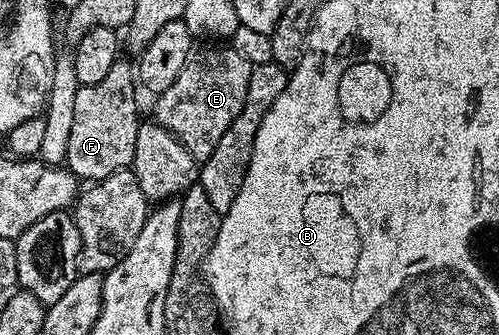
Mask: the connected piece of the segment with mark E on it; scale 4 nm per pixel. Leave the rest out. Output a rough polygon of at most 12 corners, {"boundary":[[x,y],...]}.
{"boundary":[[229,46],[192,51],[154,97],[195,161],[245,106],[252,67]]}

